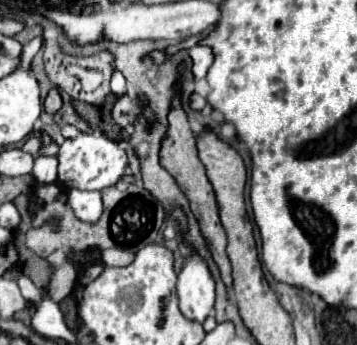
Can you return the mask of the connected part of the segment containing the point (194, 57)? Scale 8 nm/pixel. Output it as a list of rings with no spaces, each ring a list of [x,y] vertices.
[[[195,45],[189,49],[189,57],[193,61],[191,65],[191,73],[193,73],[193,81],[199,81],[205,77],[207,69],[211,67],[213,63],[213,53],[209,47],[201,47],[201,45]]]

